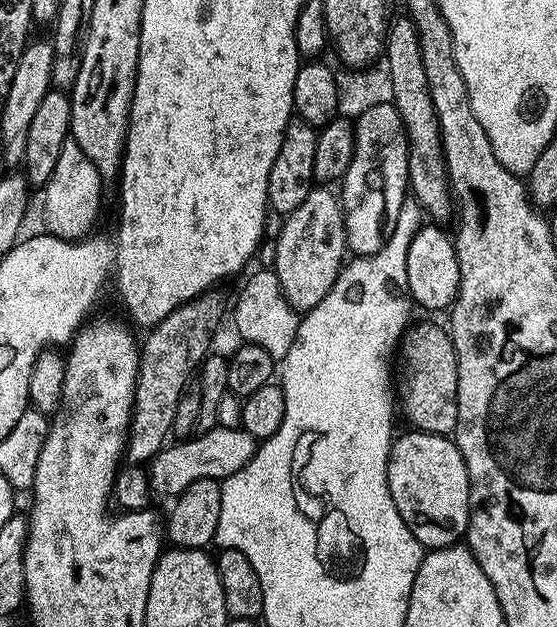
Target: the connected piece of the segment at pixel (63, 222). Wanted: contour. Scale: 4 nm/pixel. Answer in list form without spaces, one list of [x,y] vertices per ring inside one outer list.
[[[69,141],[60,149],[58,164],[48,177],[48,185],[43,187],[44,226],[47,233],[65,240],[80,240],[91,228],[100,206],[100,185],[102,179],[96,165],[80,151],[78,144]]]

